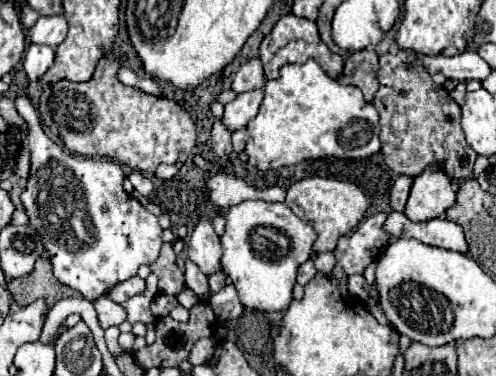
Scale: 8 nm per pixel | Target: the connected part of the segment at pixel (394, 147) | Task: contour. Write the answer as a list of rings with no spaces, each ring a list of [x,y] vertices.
[[[392,50],[380,56],[378,70],[380,88],[374,98],[374,108],[380,114],[380,140],[384,162],[396,172],[416,178],[426,166],[438,164],[452,180],[468,180],[476,152],[468,148],[460,128],[460,106],[448,96],[444,86],[432,82],[428,70],[416,64],[416,54],[410,50]]]

